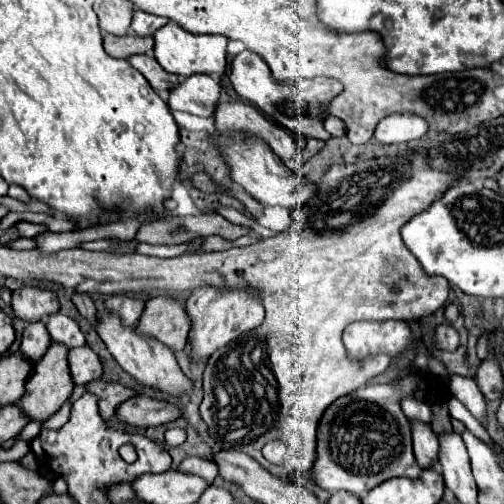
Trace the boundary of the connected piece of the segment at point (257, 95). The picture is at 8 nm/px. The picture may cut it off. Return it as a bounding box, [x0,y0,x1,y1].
[229,49,343,141]

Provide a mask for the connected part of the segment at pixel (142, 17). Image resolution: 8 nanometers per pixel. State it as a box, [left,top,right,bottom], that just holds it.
[131,11,169,37]

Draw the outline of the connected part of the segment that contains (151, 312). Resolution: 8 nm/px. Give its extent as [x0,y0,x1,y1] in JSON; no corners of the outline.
[137,297,189,351]

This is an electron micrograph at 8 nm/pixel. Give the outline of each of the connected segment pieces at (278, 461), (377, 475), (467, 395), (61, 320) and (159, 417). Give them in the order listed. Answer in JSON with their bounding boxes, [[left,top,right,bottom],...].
[[263,441,287,465],[315,375,421,497],[449,375,487,423],[47,313,85,349],[115,397,179,427]]

